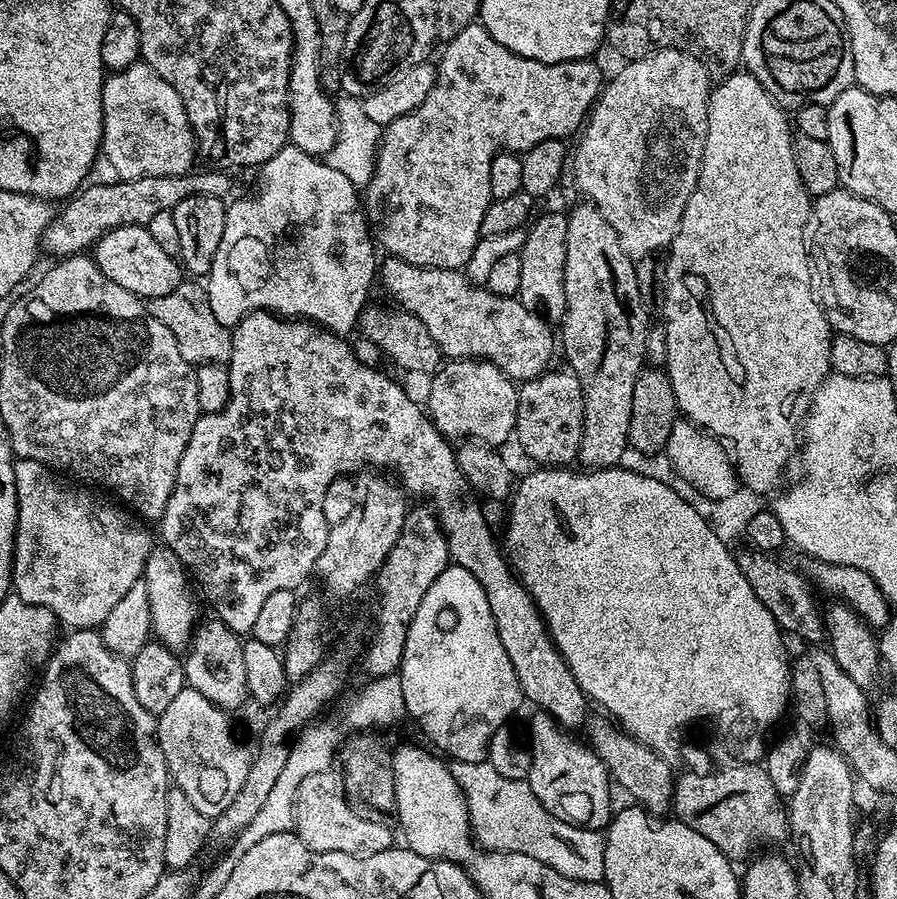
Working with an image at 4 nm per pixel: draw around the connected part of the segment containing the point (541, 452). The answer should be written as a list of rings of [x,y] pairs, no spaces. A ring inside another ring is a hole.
[[[549,370],[532,380],[525,380],[519,385],[520,405],[516,415],[515,443],[520,443],[520,448],[535,463],[540,466],[568,466],[577,459],[580,450],[580,439],[584,429],[584,395],[582,386],[578,382],[576,373],[571,370],[555,372]]]

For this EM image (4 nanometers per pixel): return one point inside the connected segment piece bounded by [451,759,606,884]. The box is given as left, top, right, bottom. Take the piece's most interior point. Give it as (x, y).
(506, 816)

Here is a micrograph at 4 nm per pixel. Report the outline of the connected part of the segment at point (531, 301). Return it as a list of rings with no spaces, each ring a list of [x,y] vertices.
[[[544,212],[531,221],[525,244],[520,248],[522,286],[518,298],[526,310],[549,322],[559,322],[566,314],[566,226],[567,215]]]

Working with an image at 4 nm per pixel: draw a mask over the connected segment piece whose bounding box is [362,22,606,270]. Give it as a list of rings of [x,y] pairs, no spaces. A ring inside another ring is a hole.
[[[473,22],[467,24],[455,38],[447,41],[443,45],[444,53],[438,59],[436,70],[436,81],[426,94],[426,102],[418,106],[418,110],[410,110],[410,114],[402,114],[394,122],[390,122],[383,129],[380,137],[380,146],[376,150],[376,169],[372,175],[372,181],[362,192],[362,203],[364,205],[364,215],[370,225],[373,241],[381,249],[385,248],[388,256],[396,256],[399,260],[410,262],[414,266],[423,268],[454,268],[463,269],[465,264],[470,262],[471,255],[474,254],[475,247],[481,238],[482,218],[486,218],[486,210],[492,205],[493,198],[490,194],[490,162],[502,151],[523,154],[529,152],[538,142],[547,140],[564,140],[568,135],[579,133],[582,125],[587,121],[589,112],[596,102],[596,97],[602,91],[606,76],[600,73],[600,68],[595,63],[595,59],[571,60],[561,64],[547,64],[538,62],[530,58],[522,58],[516,52],[511,52],[506,46],[502,46],[494,40],[484,28],[483,23]]]

